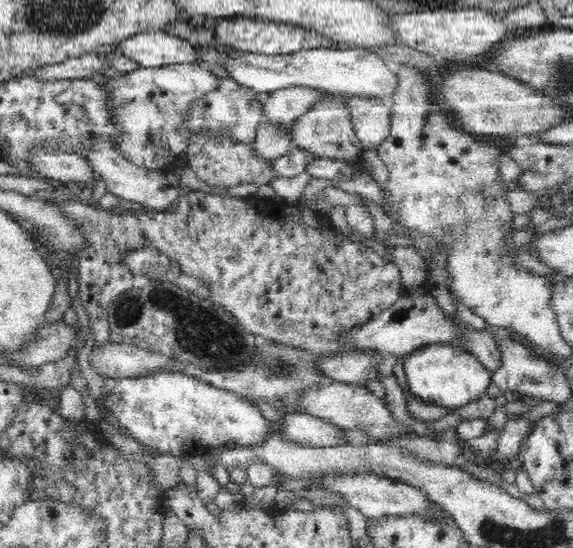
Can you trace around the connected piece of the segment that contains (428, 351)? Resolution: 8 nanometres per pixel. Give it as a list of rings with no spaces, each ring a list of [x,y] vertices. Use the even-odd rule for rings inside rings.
[[[429,344],[405,357],[404,370],[409,390],[425,402],[444,407],[466,405],[484,395],[493,381],[490,372],[476,354],[452,344]]]

